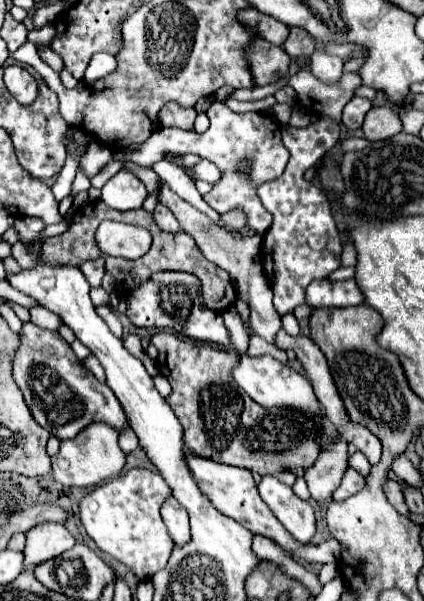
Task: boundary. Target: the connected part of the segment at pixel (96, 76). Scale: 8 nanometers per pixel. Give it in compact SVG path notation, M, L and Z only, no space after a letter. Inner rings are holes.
M97 53L97 55L93 55L93 61L91 61L91 65L87 67L87 71L85 71L83 83L93 85L95 81L107 77L107 75L113 73L115 69L117 69L117 59L115 59L113 55L109 55L109 53Z

